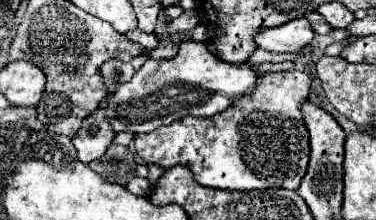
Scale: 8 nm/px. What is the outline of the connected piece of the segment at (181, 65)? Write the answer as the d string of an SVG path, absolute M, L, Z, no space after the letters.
M182 42L178 54L170 60L148 58L144 66L128 84L120 84L114 96L106 100L108 118L116 132L152 132L154 128L172 124L184 116L208 118L220 114L232 106L238 98L252 96L258 88L264 72L258 72L254 64L228 64L208 52L202 42Z

